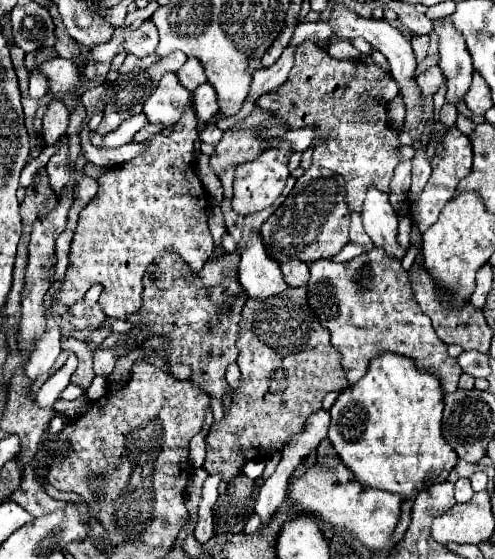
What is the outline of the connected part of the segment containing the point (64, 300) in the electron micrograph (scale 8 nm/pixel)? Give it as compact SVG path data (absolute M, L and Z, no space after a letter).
M185 110L185 114L175 124L175 130L171 136L163 136L161 132L151 134L147 138L147 150L139 154L137 158L123 162L119 166L107 168L103 176L97 180L99 190L97 196L81 210L79 224L71 242L69 250L69 268L67 276L63 280L61 290L55 294L55 304L71 308L79 300L83 300L85 292L93 284L103 286L103 296L99 298L99 304L103 312L109 318L127 320L131 314L135 314L141 308L141 292L143 292L143 274L153 262L153 258L163 250L177 252L183 260L187 260L189 268L193 272L201 270L203 264L213 254L213 240L207 226L207 210L209 210L209 198L203 190L203 184L195 172L195 140L199 136L197 130L197 118L193 110Z

